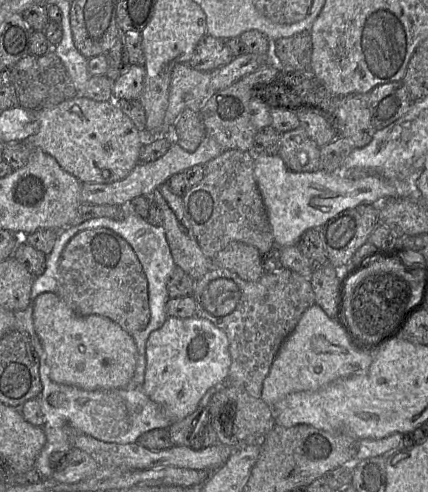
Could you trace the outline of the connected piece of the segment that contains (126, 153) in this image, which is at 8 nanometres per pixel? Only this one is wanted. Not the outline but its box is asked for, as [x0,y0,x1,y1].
[24,96,145,184]

